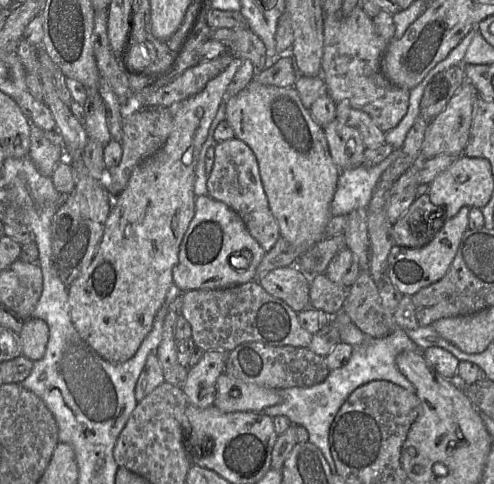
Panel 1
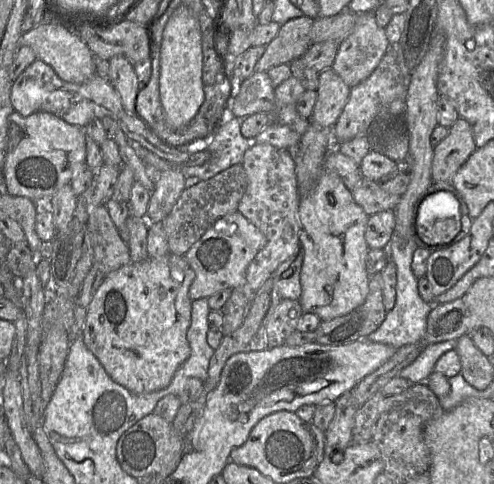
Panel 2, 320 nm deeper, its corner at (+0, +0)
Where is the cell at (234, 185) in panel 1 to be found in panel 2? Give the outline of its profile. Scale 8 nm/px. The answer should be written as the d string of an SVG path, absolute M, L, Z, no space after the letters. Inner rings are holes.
M255 143L245 152L241 164L246 172L248 185L239 203L238 211L265 235L267 244L248 265L246 283L233 289L230 298L221 308L223 314L221 332L224 336L232 334L242 325L257 290L282 262L301 247L298 220L301 194L297 183L296 164L291 153L270 144Z

